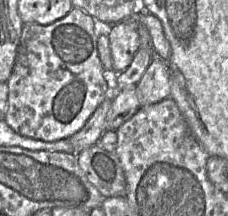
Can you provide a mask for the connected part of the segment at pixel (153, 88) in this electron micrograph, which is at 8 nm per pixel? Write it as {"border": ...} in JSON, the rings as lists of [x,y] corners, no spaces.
{"border":[[[154,56],[140,81],[136,93],[141,106],[158,103],[170,98],[170,70],[167,61]]]}

